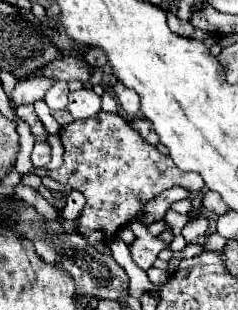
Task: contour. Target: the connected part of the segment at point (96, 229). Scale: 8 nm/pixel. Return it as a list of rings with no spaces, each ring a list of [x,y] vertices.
[[[98,112],[94,118],[74,120],[60,130],[60,138],[64,146],[64,164],[50,172],[50,176],[84,194],[86,206],[76,218],[76,230],[92,246],[114,240],[118,230],[134,222],[142,206],[160,192],[172,186],[190,190],[200,190],[204,186],[204,180],[196,172],[182,172],[170,156],[160,154],[156,146],[148,144],[122,114]]]

